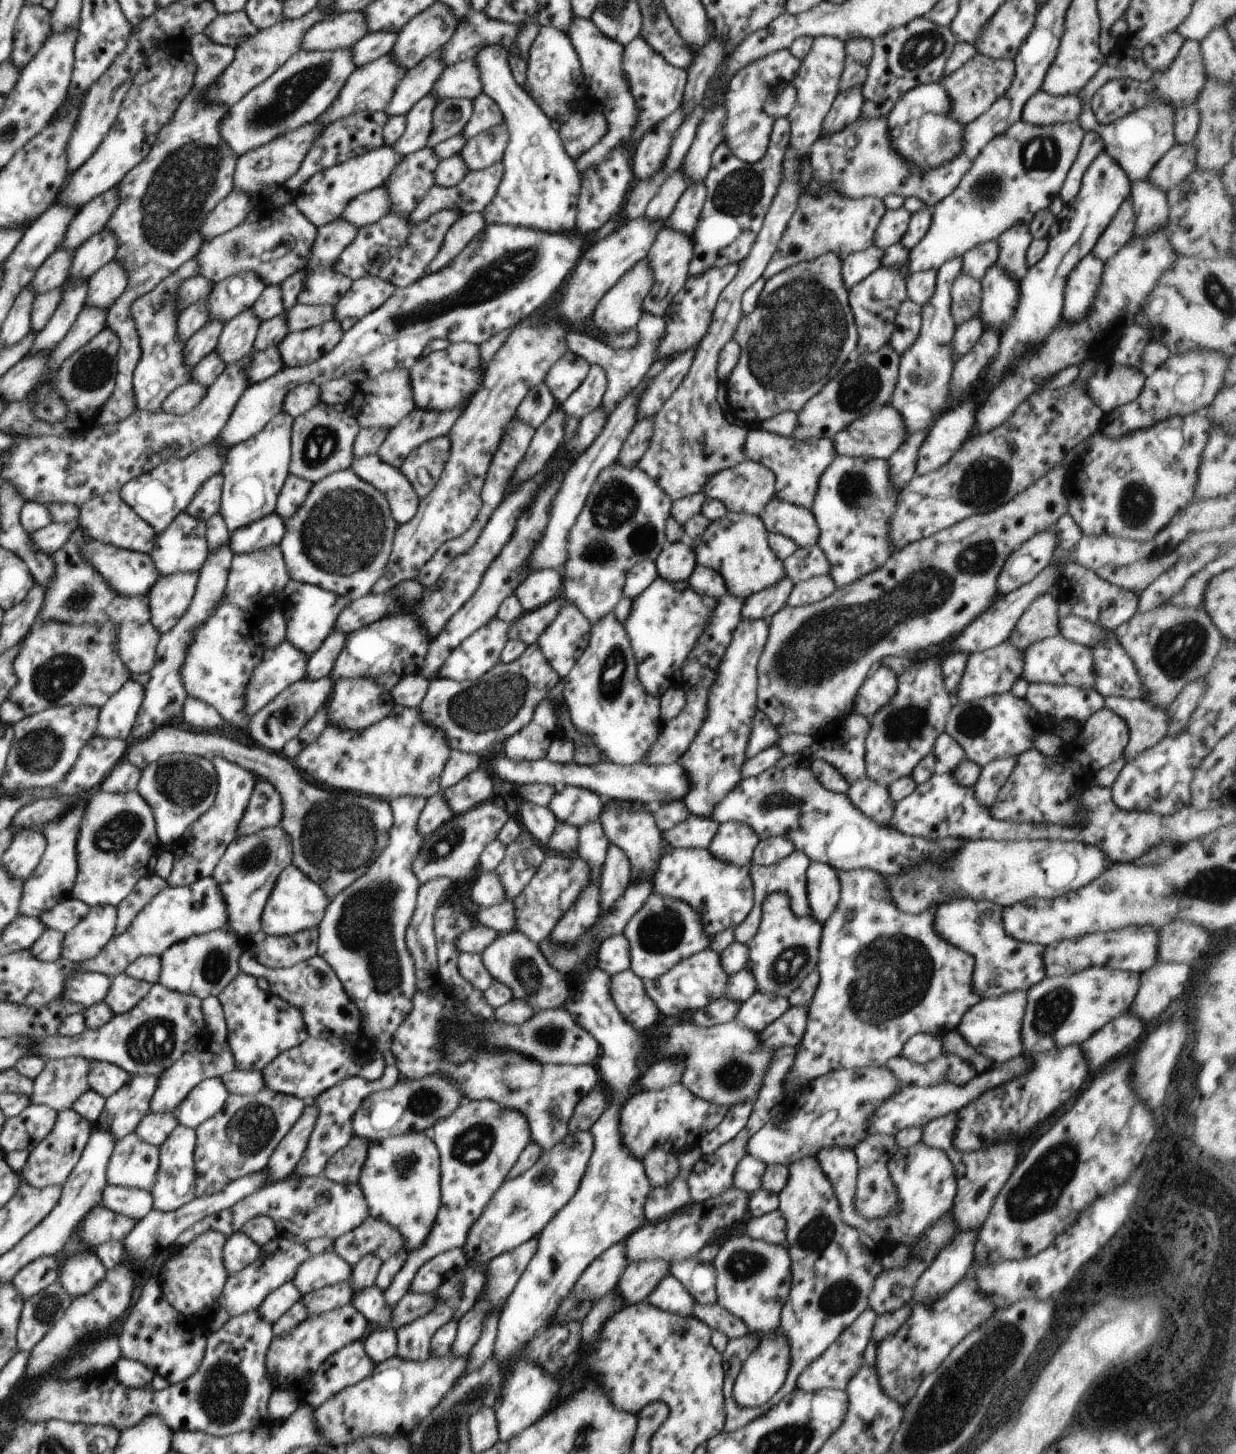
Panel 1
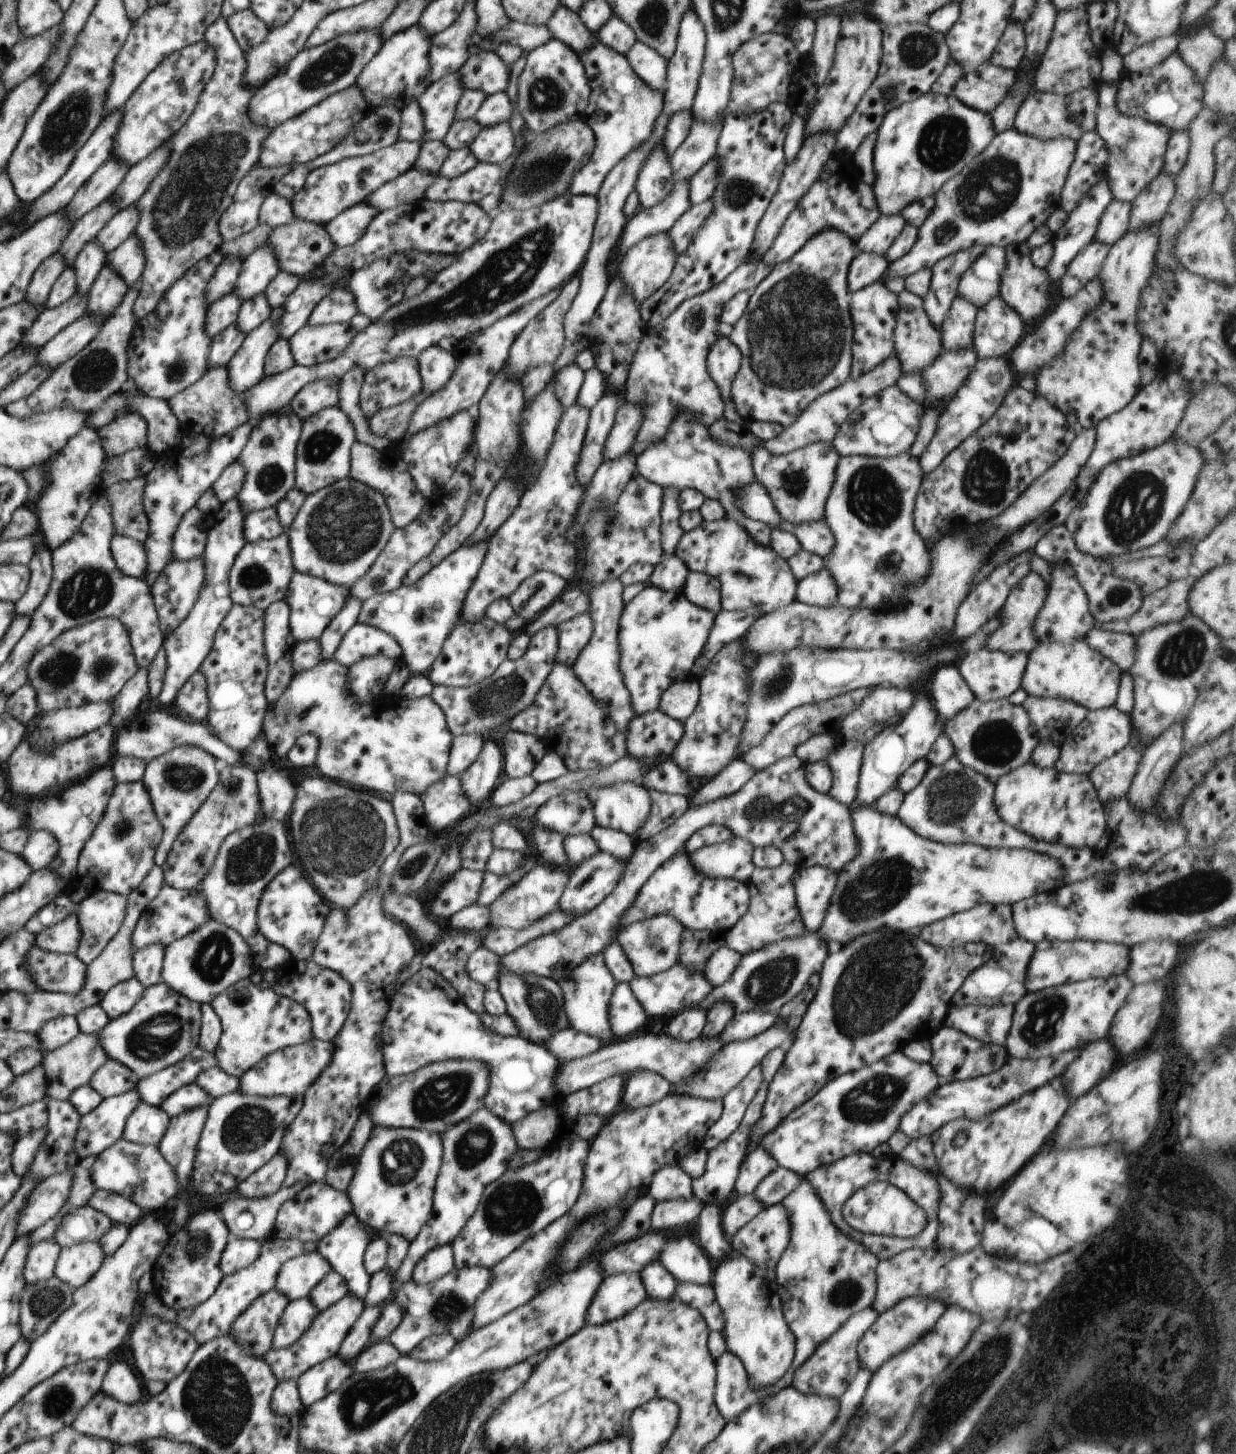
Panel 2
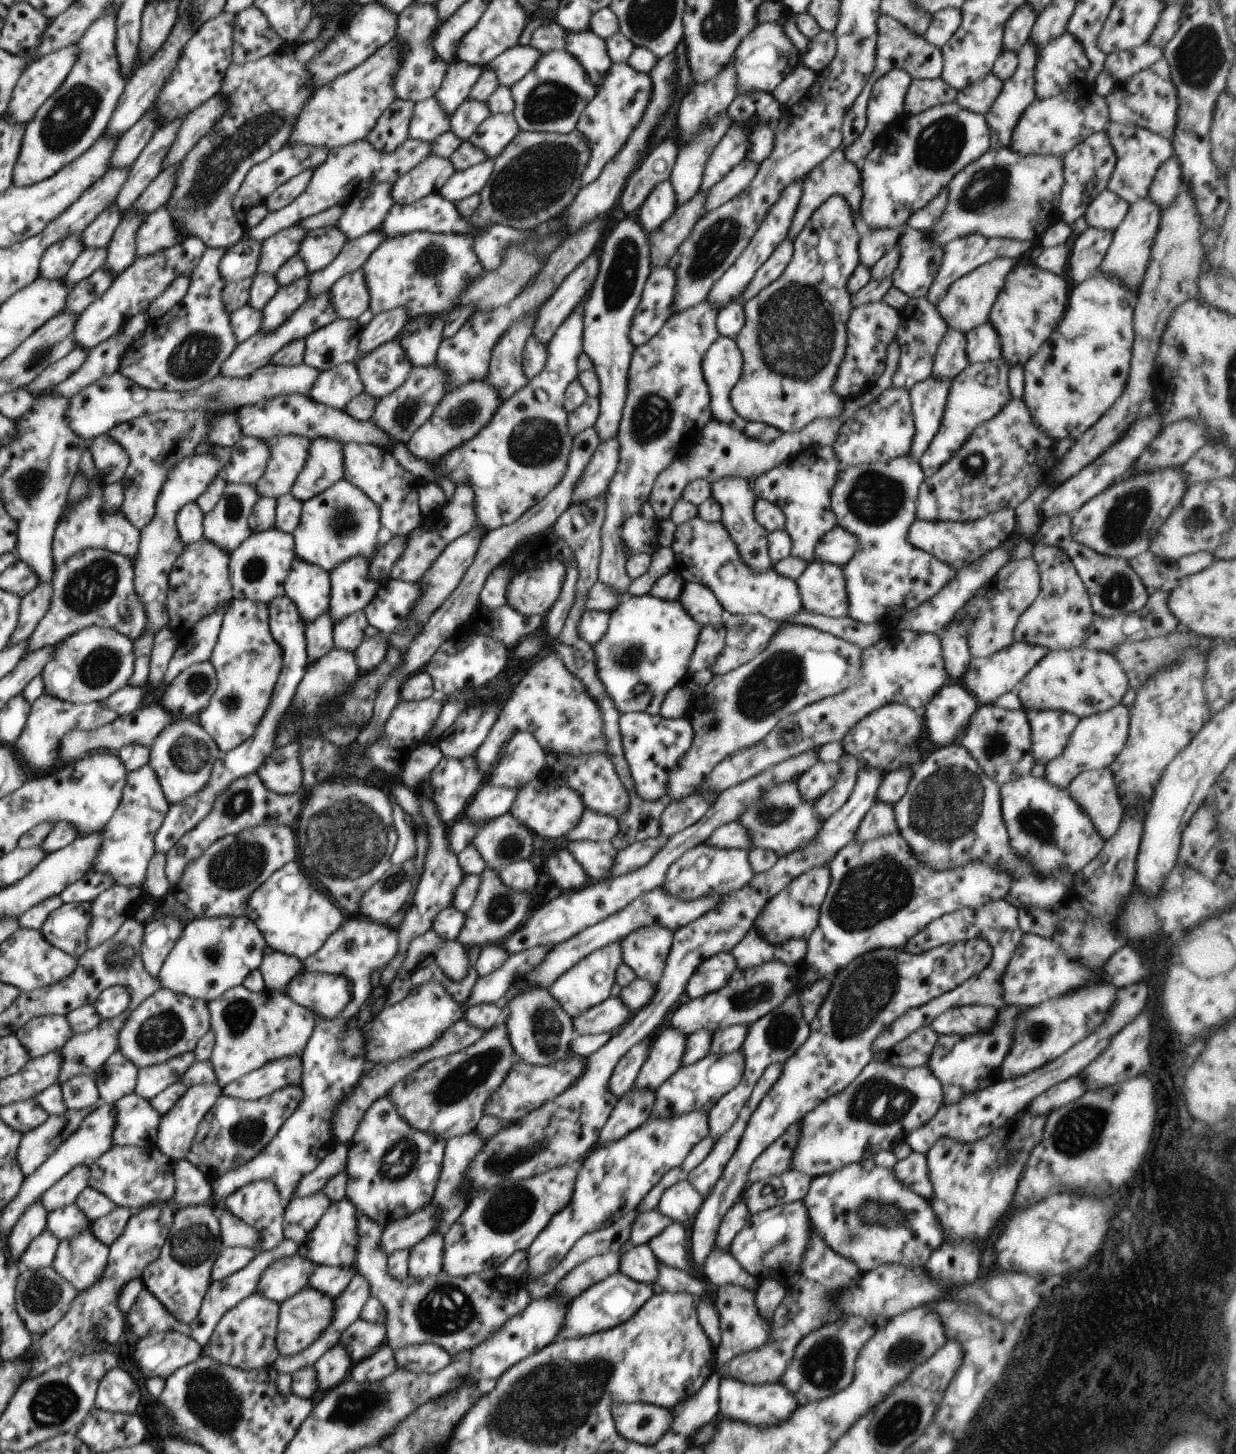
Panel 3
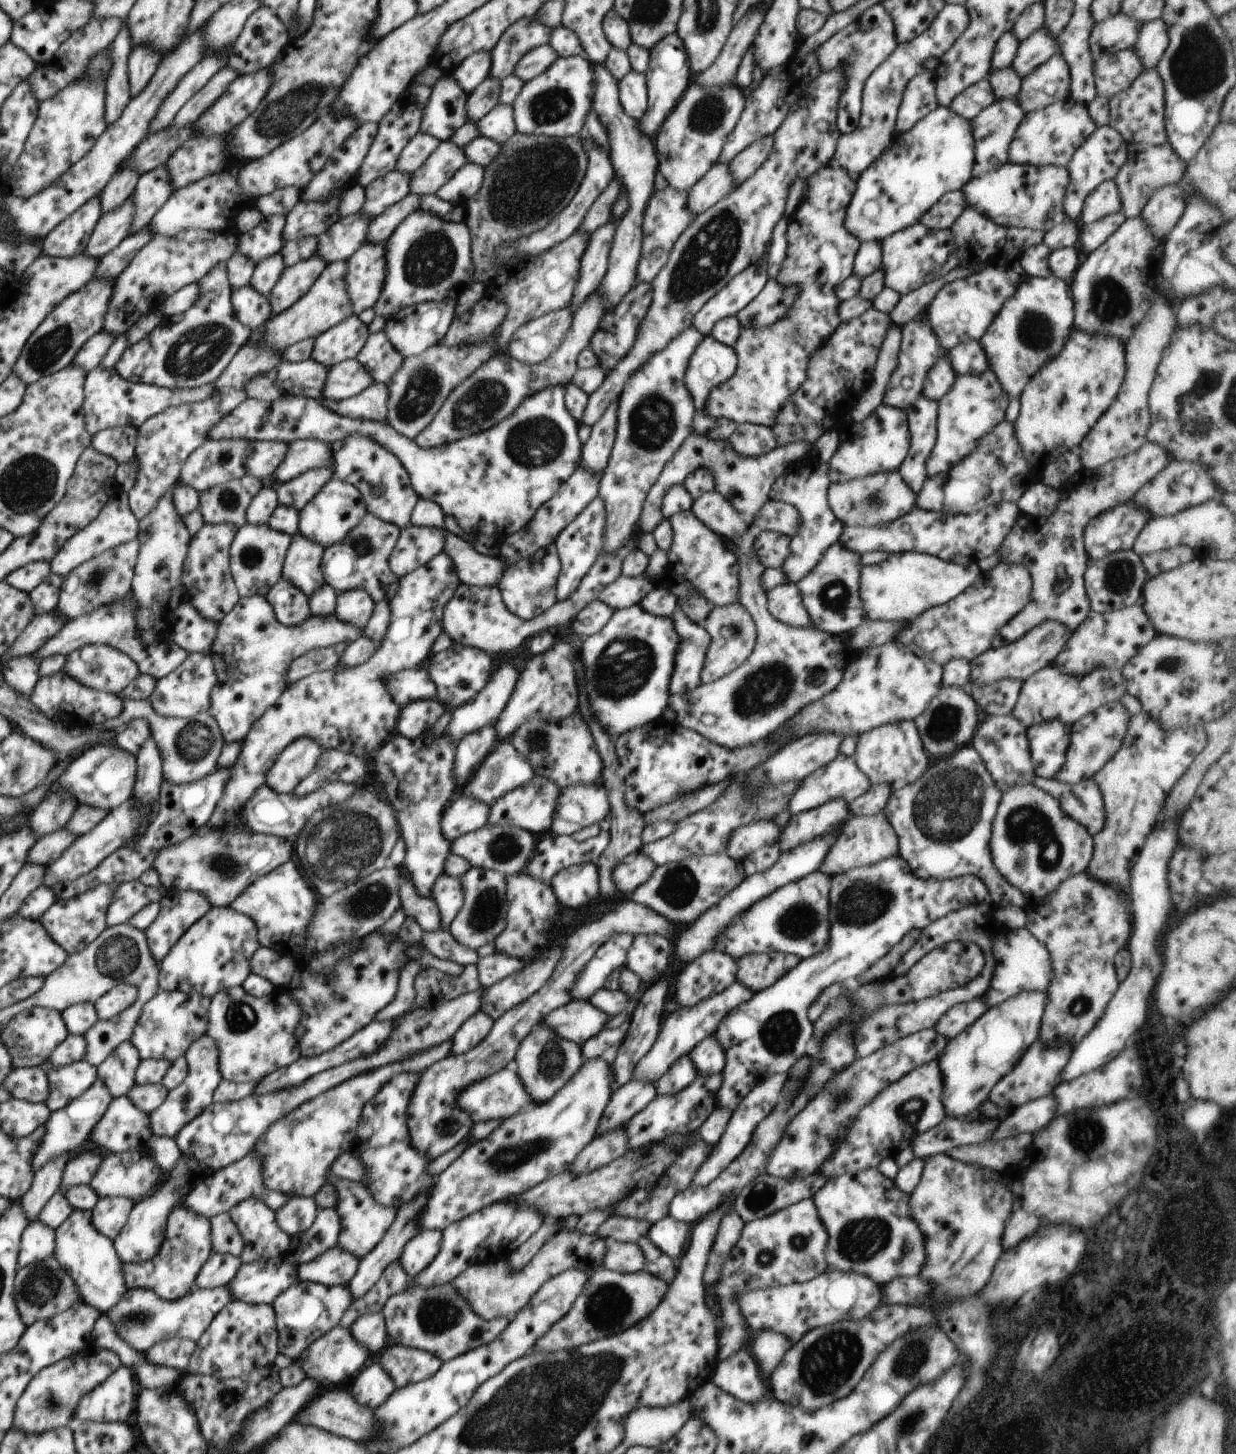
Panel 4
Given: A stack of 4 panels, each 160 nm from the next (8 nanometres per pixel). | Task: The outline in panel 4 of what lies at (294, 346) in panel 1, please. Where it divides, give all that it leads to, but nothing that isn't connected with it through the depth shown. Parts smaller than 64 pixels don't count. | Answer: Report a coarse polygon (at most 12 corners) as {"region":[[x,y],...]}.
{"region":[[350,316],[314,339],[311,358],[357,359],[369,328]]}

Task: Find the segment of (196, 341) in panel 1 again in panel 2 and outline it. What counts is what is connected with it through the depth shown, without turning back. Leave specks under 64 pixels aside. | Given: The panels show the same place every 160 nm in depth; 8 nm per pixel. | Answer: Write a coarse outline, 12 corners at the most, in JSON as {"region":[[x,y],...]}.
{"region":[[232,291],[206,312],[206,336],[213,340],[235,324],[242,300]]}

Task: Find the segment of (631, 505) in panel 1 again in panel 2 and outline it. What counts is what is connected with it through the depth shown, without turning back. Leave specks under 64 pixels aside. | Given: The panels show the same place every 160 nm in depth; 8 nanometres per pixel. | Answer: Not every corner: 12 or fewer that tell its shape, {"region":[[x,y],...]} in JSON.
{"region":[[637,474],[579,545],[588,596],[662,546],[660,486]]}

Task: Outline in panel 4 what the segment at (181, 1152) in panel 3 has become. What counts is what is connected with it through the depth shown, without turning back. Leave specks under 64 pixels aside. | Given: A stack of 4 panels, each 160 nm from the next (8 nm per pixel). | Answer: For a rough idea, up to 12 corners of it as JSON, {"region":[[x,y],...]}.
{"region":[[205,1033],[190,1068],[150,1113],[153,1135],[174,1140],[213,1103],[223,1080],[218,1048]]}

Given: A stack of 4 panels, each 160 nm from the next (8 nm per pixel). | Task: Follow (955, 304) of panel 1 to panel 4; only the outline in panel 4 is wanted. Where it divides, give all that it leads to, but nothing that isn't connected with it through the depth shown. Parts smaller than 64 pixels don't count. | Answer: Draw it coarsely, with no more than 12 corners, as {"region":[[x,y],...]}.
{"region":[[944,352],[926,376],[921,395],[930,400],[950,391],[957,375]]}

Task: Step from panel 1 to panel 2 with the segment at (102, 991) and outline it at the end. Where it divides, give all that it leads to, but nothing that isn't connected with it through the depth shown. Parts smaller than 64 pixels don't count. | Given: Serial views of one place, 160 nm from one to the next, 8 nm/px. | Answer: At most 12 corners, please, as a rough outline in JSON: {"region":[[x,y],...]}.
{"region":[[36,945],[26,972],[41,991],[78,996],[88,966]]}

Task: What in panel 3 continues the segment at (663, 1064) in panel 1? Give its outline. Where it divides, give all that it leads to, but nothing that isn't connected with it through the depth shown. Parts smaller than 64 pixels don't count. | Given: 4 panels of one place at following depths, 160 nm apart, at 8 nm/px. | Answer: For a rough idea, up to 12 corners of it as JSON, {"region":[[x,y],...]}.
{"region":[[654,1091],[619,1098],[596,1146],[615,1143],[649,1119]]}

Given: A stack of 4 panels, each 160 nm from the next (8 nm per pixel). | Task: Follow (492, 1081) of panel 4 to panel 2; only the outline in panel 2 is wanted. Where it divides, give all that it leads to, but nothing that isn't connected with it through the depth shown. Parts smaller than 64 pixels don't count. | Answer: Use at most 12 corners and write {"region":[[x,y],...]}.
{"region":[[638,1034],[562,1060],[570,1094],[612,1074],[652,1070],[684,1084],[724,1050],[720,1034],[682,1042]]}

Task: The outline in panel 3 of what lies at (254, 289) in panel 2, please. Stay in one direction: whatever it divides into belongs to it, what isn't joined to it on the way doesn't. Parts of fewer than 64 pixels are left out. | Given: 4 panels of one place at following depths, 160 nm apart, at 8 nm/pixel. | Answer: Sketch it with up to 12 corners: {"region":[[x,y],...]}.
{"region":[[294,225],[265,240],[255,276],[275,276],[306,232]]}

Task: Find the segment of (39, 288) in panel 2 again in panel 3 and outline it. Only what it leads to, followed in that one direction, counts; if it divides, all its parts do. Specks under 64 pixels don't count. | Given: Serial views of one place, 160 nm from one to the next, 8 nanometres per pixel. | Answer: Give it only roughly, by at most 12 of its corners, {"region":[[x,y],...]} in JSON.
{"region":[[82,233],[52,244],[39,275],[62,280],[85,250]]}

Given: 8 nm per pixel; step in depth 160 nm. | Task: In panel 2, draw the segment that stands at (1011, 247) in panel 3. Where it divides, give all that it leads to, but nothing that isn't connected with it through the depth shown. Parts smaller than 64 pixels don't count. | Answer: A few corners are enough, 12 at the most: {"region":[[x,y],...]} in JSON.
{"region":[[972,246],[931,267],[923,308],[941,330],[962,274],[984,253]]}

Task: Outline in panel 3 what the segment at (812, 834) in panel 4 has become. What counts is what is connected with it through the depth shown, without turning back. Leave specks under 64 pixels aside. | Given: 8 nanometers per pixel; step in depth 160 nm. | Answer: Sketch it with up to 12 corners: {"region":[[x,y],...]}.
{"region":[[842,759],[834,786],[813,804],[822,821],[847,803],[856,784],[860,762]]}

